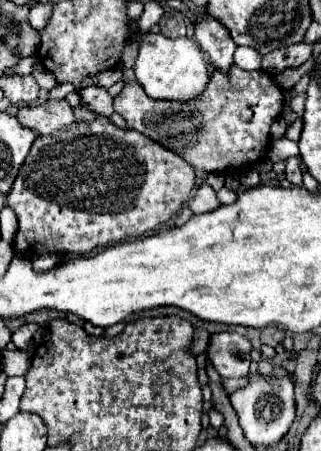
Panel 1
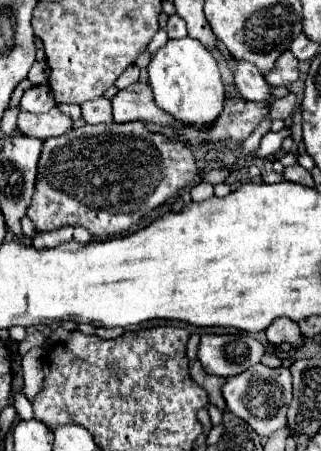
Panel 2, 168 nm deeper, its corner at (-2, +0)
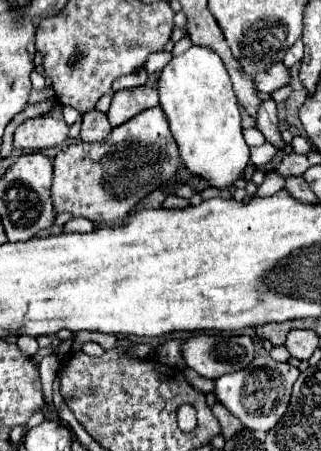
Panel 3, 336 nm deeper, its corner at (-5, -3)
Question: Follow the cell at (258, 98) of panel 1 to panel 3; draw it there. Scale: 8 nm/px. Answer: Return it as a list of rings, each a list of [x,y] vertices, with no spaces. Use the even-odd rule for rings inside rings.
[[[145,85],[133,87],[133,89],[123,89],[113,95],[107,117],[109,117],[111,127],[117,127],[117,125],[129,121],[131,117],[135,117],[137,113],[141,113],[149,107],[155,107],[155,105],[159,105],[157,89],[145,87]]]

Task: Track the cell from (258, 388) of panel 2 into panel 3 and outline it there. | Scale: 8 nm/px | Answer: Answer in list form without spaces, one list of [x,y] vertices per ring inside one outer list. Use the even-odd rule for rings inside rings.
[[[269,355],[255,357],[253,363],[249,363],[249,367],[241,369],[237,373],[219,377],[215,381],[215,395],[235,417],[239,417],[239,421],[245,427],[249,427],[251,431],[267,433],[285,415],[289,397],[291,397],[291,387],[295,383],[297,375],[299,375],[297,367],[293,367],[289,363],[273,361]]]

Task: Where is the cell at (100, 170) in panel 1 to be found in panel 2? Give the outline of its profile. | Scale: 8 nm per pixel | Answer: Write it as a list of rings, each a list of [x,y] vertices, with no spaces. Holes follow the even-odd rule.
[[[110,122],[110,124],[84,124],[78,130],[70,130],[62,136],[48,138],[40,156],[40,174],[36,184],[34,200],[28,208],[28,218],[40,232],[48,232],[62,226],[82,224],[92,232],[96,240],[124,234],[138,226],[142,216],[164,204],[170,196],[194,182],[196,158],[190,148],[178,140],[166,138],[164,134],[150,132],[144,122]]]

